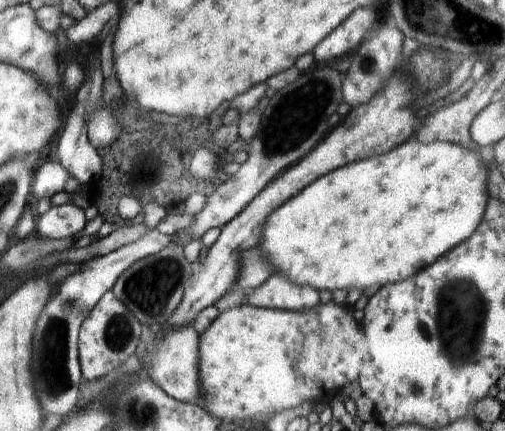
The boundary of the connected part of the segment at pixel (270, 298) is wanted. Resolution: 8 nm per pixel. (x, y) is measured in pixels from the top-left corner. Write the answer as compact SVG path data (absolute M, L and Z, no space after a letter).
M271 274L263 285L254 290L247 293L243 301L255 307L308 312L320 303L317 290L309 286L298 286L279 274Z

